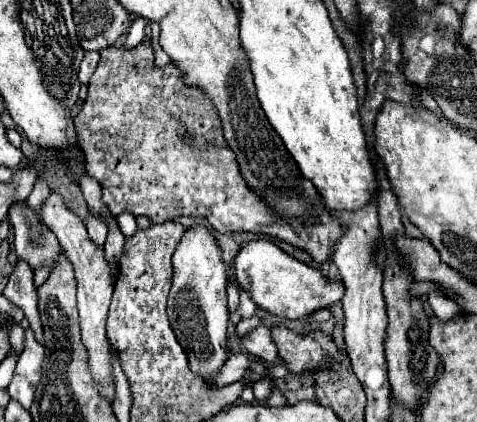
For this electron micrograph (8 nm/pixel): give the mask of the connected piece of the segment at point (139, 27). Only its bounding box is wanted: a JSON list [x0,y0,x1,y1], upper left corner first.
[122,17,150,47]

